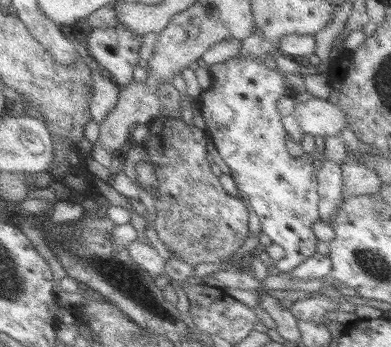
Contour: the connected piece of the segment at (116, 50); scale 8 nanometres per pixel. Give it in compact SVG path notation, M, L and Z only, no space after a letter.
M117 18L115 20L115 27L91 28L84 45L97 67L119 88L123 88L133 81L132 72L138 65L141 36L127 30Z

